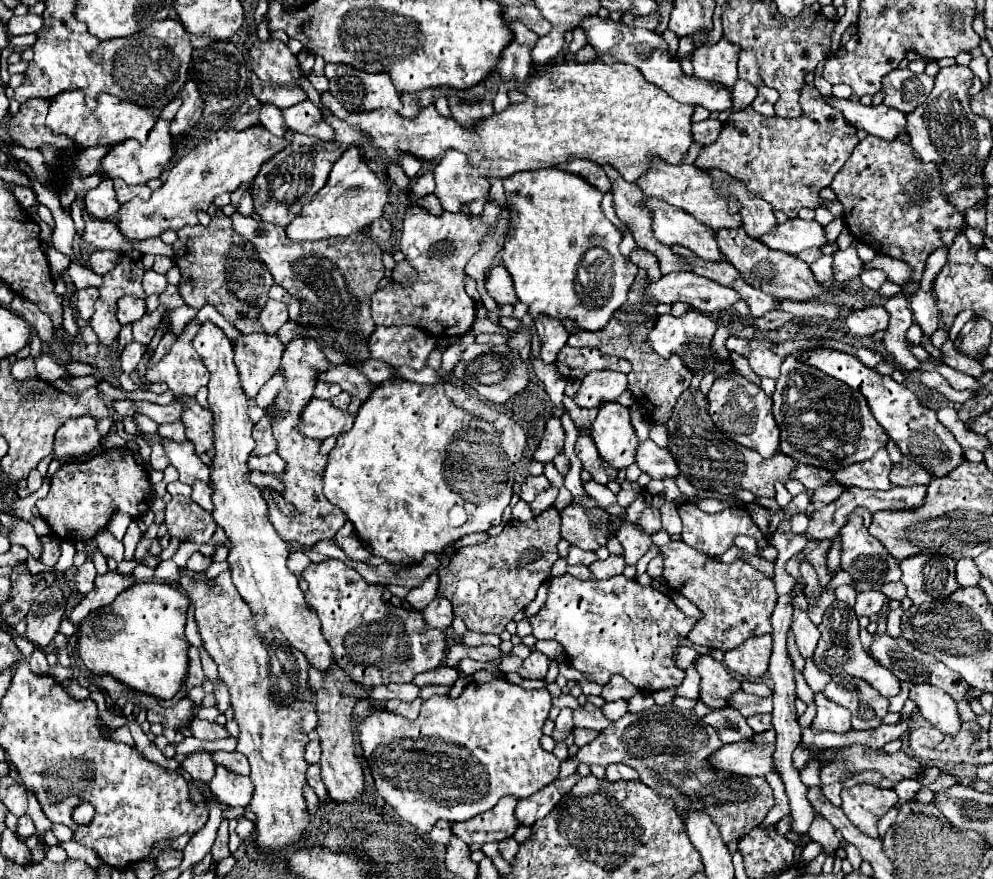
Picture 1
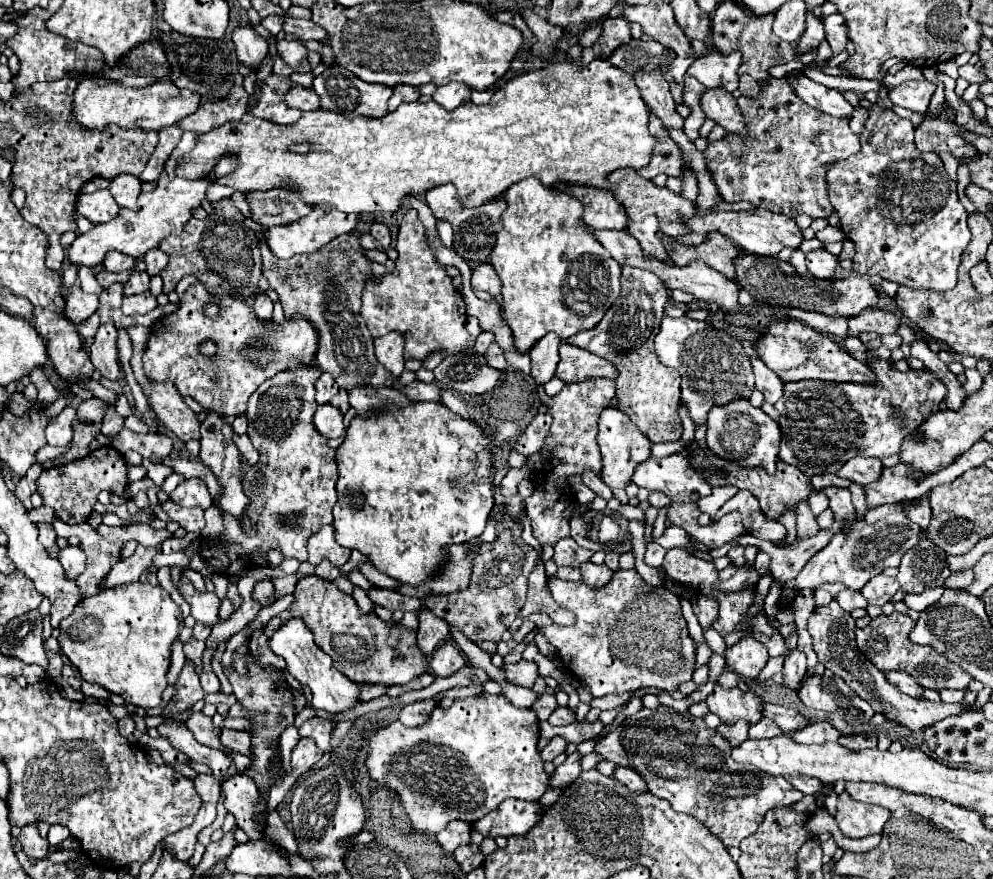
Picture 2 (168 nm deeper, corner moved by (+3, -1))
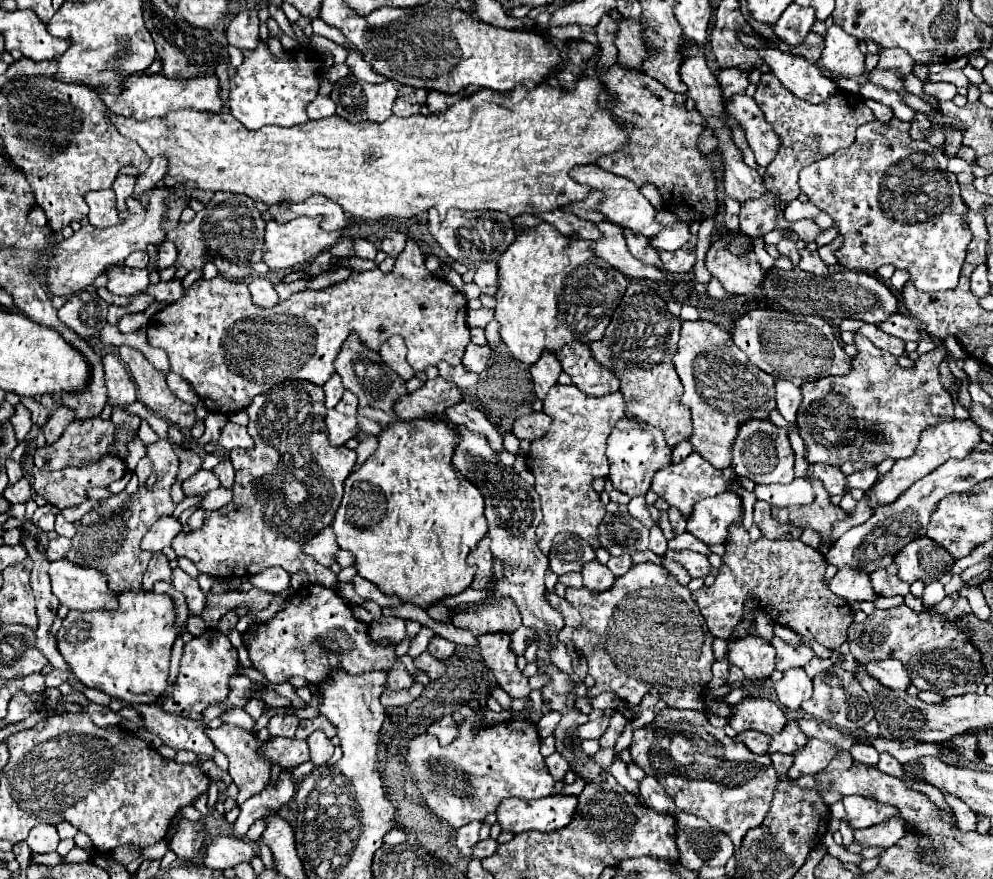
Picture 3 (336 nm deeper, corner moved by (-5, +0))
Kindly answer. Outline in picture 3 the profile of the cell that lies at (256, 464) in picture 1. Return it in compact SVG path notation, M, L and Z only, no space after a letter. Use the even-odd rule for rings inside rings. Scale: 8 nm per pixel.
M228 423L228 425L222 429L222 435L220 435L218 443L220 443L224 449L228 449L228 451L232 451L232 449L236 449L236 447L242 447L242 449L252 449L252 447L254 447L254 441L252 441L252 437L248 435L246 427L240 427L240 425L236 425L236 423Z

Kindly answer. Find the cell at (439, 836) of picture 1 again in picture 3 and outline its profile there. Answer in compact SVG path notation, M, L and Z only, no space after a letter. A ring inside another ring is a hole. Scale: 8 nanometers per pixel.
M474 821L474 823L468 823L464 825L462 829L456 831L456 847L460 849L462 855L470 857L472 853L472 845L478 841L478 831L480 831L482 823L480 821Z

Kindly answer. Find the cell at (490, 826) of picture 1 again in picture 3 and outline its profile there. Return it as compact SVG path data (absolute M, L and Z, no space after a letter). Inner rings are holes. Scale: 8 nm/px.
M550 795L546 799L522 801L506 799L496 811L498 825L502 831L522 833L522 831L558 831L572 821L576 809L574 795Z

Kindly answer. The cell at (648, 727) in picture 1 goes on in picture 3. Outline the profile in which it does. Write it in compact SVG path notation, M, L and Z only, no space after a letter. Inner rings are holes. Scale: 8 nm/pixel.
M670 707L658 711L650 725L634 731L628 751L646 775L660 779L658 783L678 809L706 819L714 829L726 833L736 849L742 845L746 831L762 825L780 781L768 753L750 753L746 745L726 737L722 729L702 729L694 723L694 713Z

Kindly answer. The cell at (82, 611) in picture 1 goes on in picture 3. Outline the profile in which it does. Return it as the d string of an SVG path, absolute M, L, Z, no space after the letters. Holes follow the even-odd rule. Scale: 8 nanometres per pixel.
M164 515L158 519L158 523L154 523L154 527L146 533L146 537L142 539L142 551L150 551L150 553L160 553L164 547L168 547L172 543L172 539L182 531L182 525L178 519Z

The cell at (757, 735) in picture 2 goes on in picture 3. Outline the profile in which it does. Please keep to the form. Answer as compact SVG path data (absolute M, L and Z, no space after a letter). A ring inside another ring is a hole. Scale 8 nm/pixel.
M786 723L786 727L782 729L782 733L776 733L774 737L770 737L770 753L794 753L796 749L804 747L808 741L808 737L800 731L798 723Z

